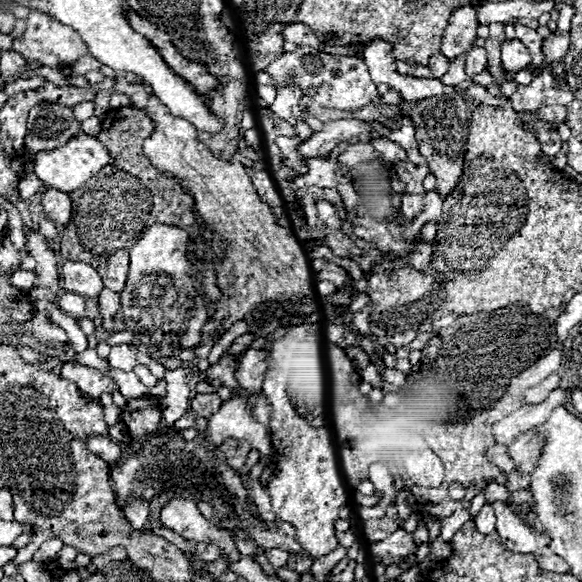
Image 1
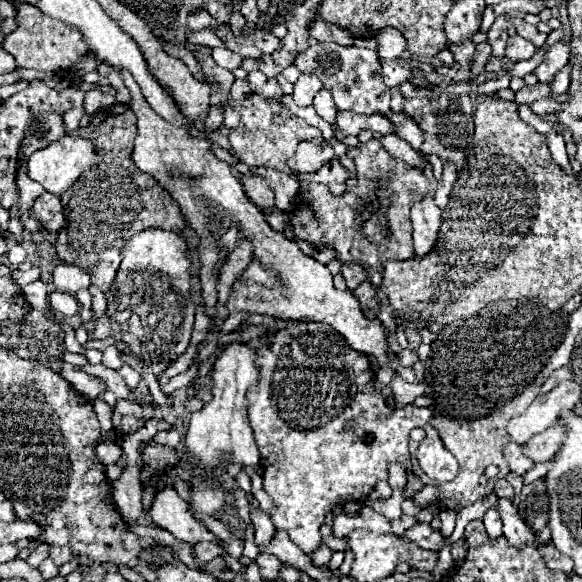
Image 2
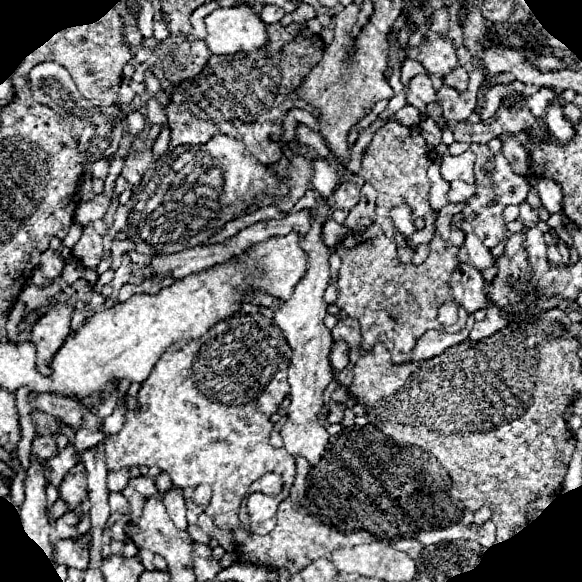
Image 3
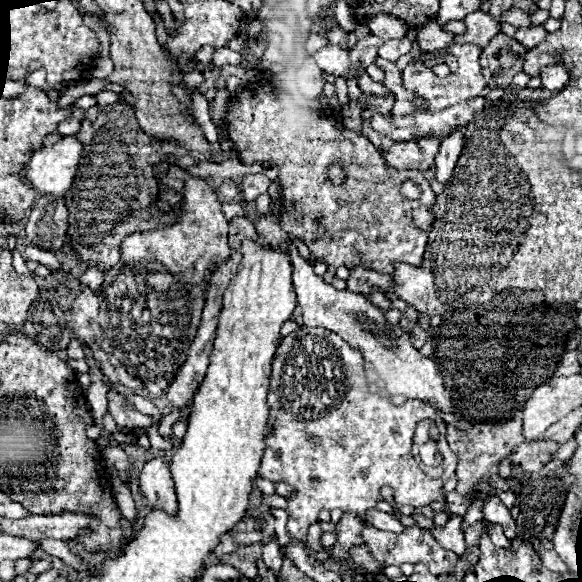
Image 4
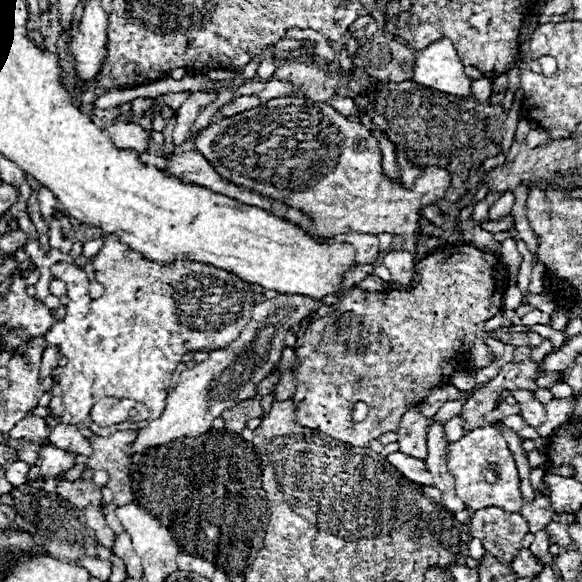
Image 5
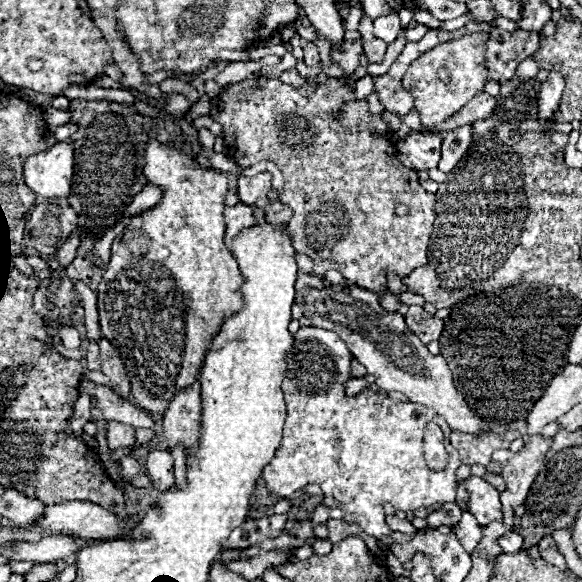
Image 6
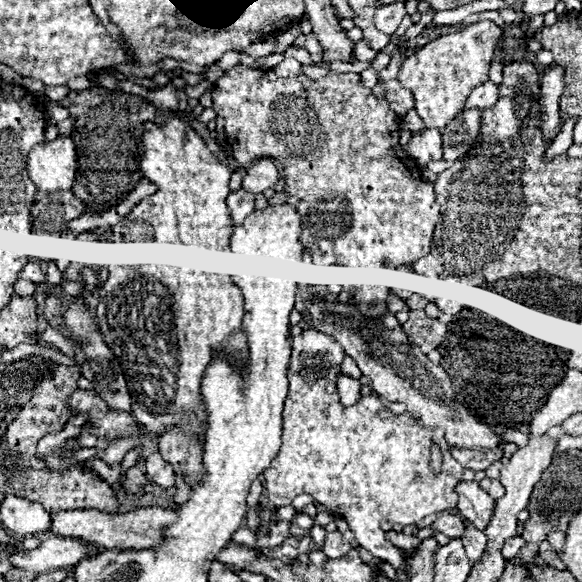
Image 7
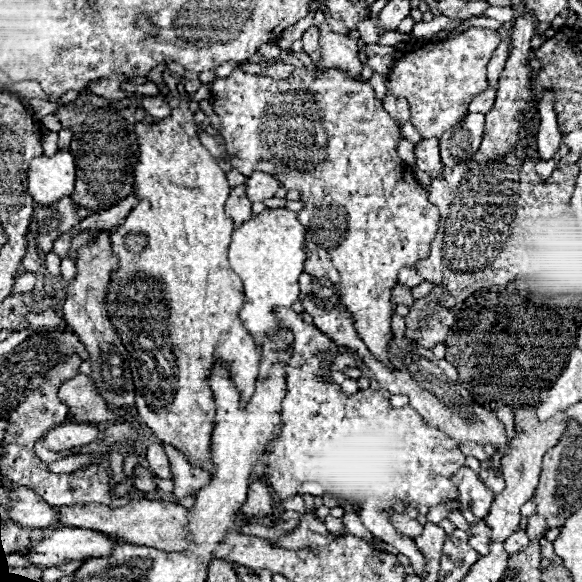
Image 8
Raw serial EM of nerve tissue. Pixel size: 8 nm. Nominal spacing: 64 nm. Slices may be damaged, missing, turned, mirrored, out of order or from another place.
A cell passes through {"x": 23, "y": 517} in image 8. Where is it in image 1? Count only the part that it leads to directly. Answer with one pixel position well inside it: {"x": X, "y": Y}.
{"x": 4, "y": 507}

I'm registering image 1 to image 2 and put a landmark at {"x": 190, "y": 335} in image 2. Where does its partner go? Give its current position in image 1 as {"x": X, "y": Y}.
{"x": 205, "y": 331}

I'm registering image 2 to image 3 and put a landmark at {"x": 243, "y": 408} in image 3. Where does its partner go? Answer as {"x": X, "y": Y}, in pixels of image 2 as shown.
{"x": 347, "y": 404}

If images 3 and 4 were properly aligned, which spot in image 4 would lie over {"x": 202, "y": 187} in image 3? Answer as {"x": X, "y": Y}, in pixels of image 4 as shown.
{"x": 154, "y": 289}

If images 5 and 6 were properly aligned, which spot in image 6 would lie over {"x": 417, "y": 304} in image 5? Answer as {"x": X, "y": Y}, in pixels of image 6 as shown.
{"x": 288, "y": 164}

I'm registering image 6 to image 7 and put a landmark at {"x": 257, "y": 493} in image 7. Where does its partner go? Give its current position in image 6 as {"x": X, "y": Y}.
{"x": 258, "y": 487}

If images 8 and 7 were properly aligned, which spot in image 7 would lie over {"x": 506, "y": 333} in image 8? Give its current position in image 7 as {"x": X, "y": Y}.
{"x": 503, "y": 344}

